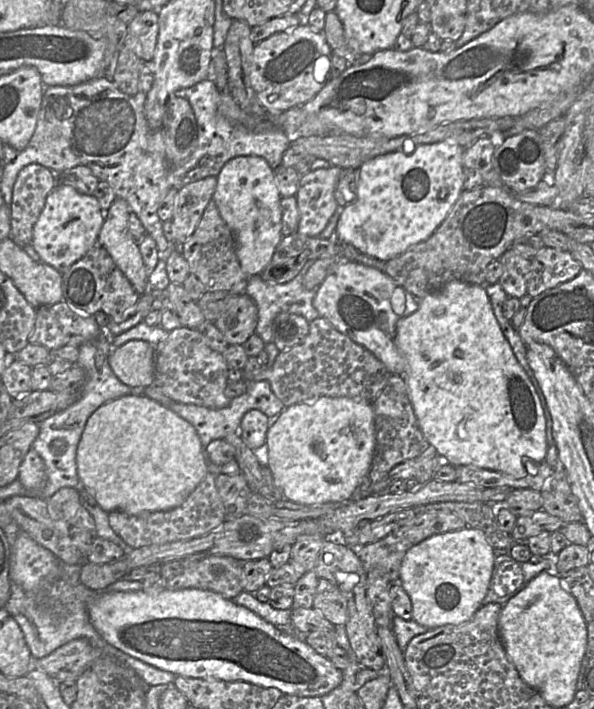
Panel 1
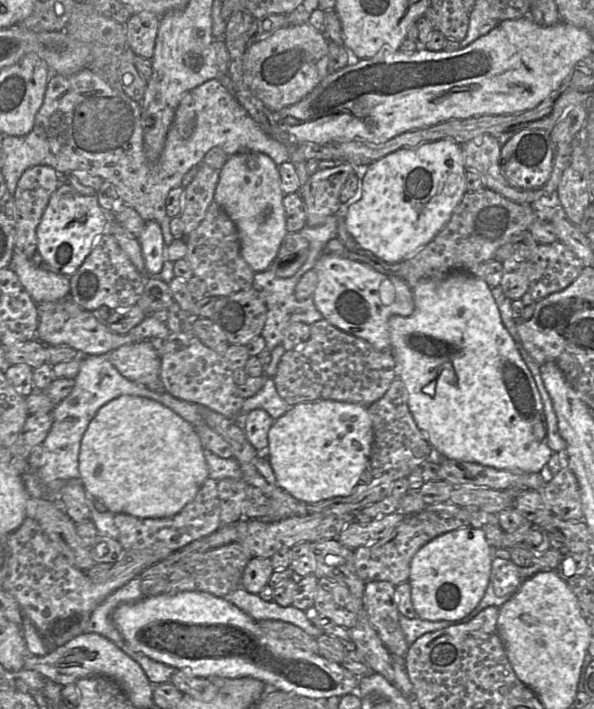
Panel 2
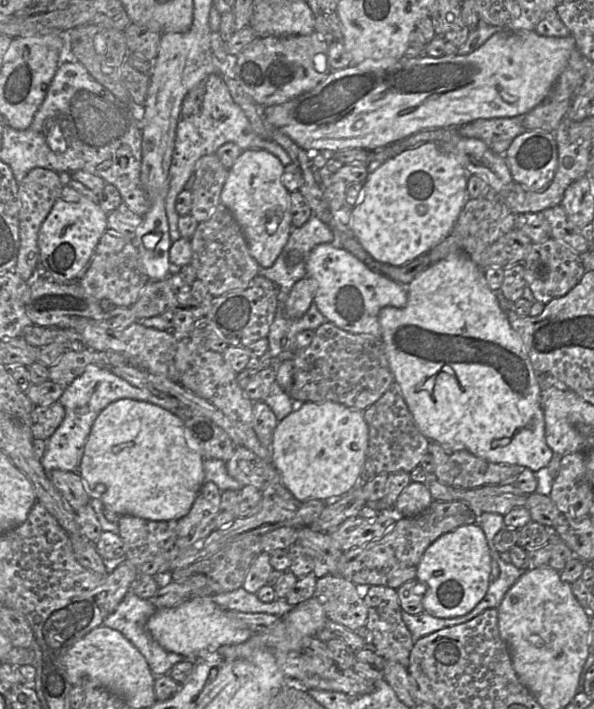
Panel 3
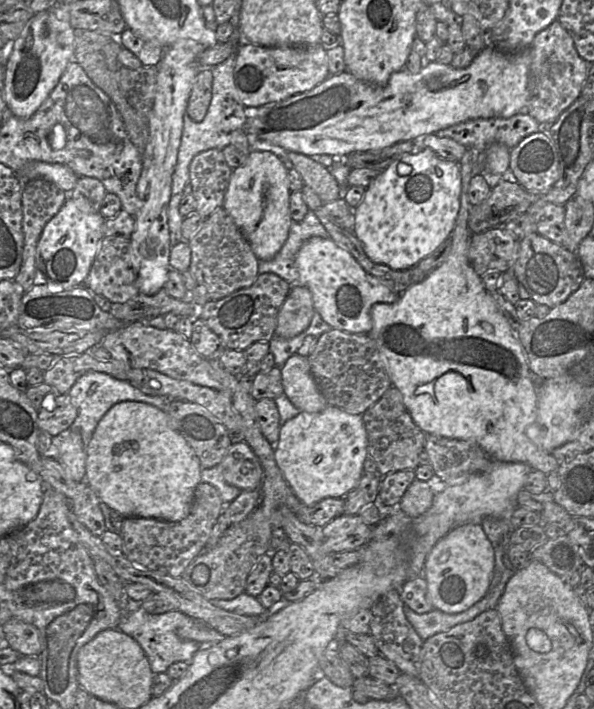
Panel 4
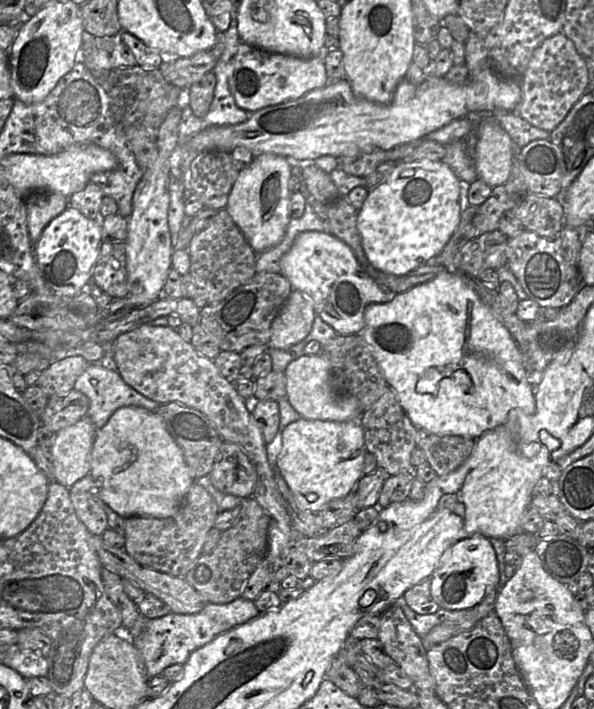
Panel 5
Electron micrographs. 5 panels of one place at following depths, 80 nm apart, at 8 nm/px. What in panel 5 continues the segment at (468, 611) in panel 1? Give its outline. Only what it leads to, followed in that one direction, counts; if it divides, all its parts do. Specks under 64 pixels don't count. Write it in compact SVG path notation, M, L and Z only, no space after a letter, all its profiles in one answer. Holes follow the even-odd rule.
M474 534L461 539L445 550L439 566L431 576L431 595L440 608L470 609L493 590L497 590L500 574L495 550L489 538Z

